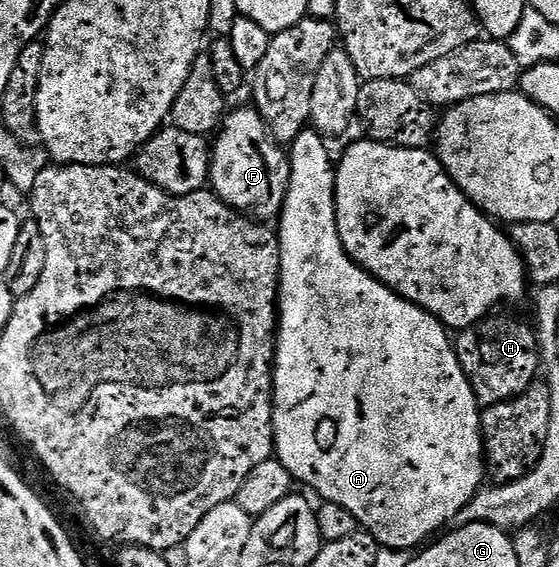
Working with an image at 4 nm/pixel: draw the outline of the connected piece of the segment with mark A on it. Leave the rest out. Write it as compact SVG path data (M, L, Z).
M309 127L302 130L292 140L287 150L290 163L290 183L286 191L284 208L280 210L278 218L280 295L278 298L276 360L272 370L274 457L275 460L282 463L282 467L286 467L286 471L290 471L293 479L299 484L301 481L302 484L309 485L320 496L320 499L338 504L339 507L350 511L357 526L363 532L369 533L385 550L415 550L423 546L433 535L439 534L445 528L443 525L447 521L453 522L462 507L485 484L484 440L480 434L482 406L477 401L458 363L453 338L444 322L439 321L414 302L399 297L393 289L387 289L381 281L377 281L361 265L356 264L345 251L336 222L336 165L334 164L334 153L332 157L328 145L329 142L325 138Z

